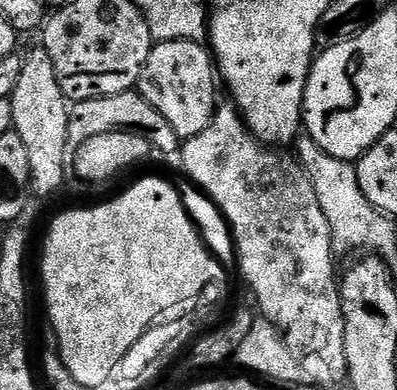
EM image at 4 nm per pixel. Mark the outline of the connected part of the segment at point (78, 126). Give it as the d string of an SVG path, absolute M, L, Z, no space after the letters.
M136 90L102 98L77 100L69 107L68 117L70 130L66 150L69 154L76 153L90 138L111 132L135 132L148 139L157 153L165 152L168 156L174 155L175 152L177 155L182 148L180 136L174 134L174 126L170 126L170 122L166 122L166 118L162 118L162 114L158 114L158 110L154 110L154 106L150 106L150 102L146 102L146 98L142 98Z

